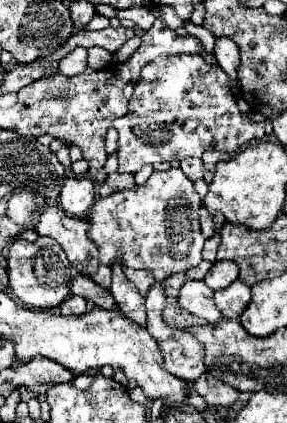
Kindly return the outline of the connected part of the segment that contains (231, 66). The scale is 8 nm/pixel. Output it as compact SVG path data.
M229 38L215 39L215 58L217 64L231 76L237 80L237 66L239 66L239 50L235 48L235 44Z

